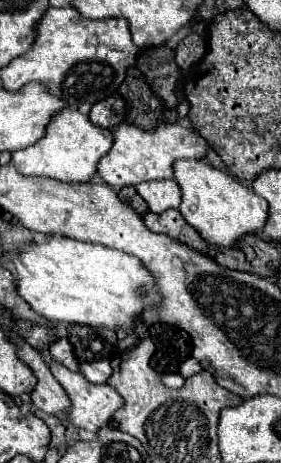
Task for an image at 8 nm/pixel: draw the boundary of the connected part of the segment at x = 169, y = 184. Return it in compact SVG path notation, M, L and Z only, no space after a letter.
M152 180L136 186L138 194L148 202L150 210L160 214L170 208L178 208L182 202L182 192L176 180Z

